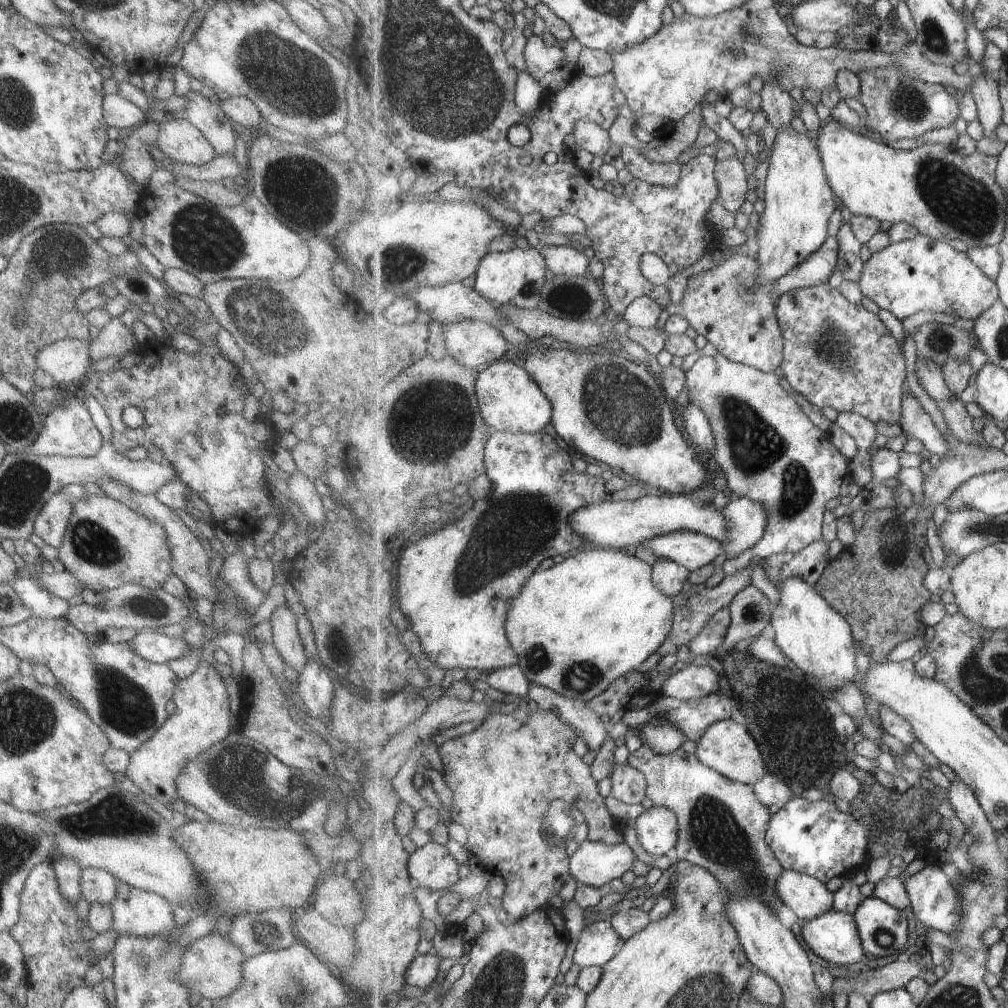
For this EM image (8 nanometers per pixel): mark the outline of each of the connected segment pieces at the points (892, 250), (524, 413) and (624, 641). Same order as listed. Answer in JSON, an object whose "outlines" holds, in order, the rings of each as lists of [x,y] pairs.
{"outlines":[[[[923,234],[873,253],[865,262],[858,284],[865,297],[899,321],[921,311],[944,313],[953,308],[961,319],[975,322],[1000,301],[997,282],[982,272],[966,252],[957,252],[947,242]]],[[[495,362],[480,371],[476,384],[481,415],[493,432],[535,434],[553,422],[553,402],[532,375],[513,362]]],[[[588,547],[581,551],[575,552],[575,556],[563,559],[560,563],[555,562],[552,568],[535,572],[527,584],[523,586],[521,594],[515,598],[515,603],[511,606],[511,610],[507,614],[506,633],[509,644],[513,646],[513,650],[517,652],[519,660],[522,664],[522,670],[525,672],[530,682],[541,684],[545,688],[549,688],[555,694],[561,694],[569,700],[581,700],[581,702],[590,702],[593,698],[605,693],[609,686],[613,685],[621,676],[639,669],[641,664],[655,652],[660,651],[661,646],[667,641],[669,634],[672,633],[675,620],[675,604],[673,598],[663,596],[663,592],[657,588],[657,583],[653,582],[653,568],[648,566],[637,558],[630,550],[611,550],[607,548]]]]}

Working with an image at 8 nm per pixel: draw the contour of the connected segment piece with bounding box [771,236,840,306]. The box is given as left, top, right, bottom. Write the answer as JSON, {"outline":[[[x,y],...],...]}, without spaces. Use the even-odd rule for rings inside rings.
{"outline":[[[828,236],[820,250],[811,254],[805,262],[776,282],[771,292],[773,304],[777,306],[779,300],[791,290],[828,284],[831,276],[839,270],[839,248],[837,236]]]}

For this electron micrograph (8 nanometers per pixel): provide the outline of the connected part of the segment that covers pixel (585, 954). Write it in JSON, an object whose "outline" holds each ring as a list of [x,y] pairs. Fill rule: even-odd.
{"outline":[[[609,918],[596,921],[582,930],[572,963],[581,968],[603,968],[617,956],[624,944]]]}

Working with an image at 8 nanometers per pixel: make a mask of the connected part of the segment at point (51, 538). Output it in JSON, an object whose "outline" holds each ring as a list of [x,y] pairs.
{"outline":[[[78,483],[67,484],[59,488],[37,512],[33,522],[33,533],[39,537],[45,545],[57,549],[61,545],[69,514],[73,510],[73,502],[79,498],[87,498],[89,494]]]}

